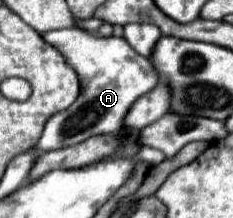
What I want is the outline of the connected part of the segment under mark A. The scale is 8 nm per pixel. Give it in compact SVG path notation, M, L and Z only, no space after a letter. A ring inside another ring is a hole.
M84 29L46 31L40 35L46 43L56 47L80 77L82 91L78 99L58 115L52 115L36 145L38 151L54 151L82 143L92 135L108 135L124 129L124 115L134 101L158 85L158 73L150 59L138 55L122 37L100 37Z

